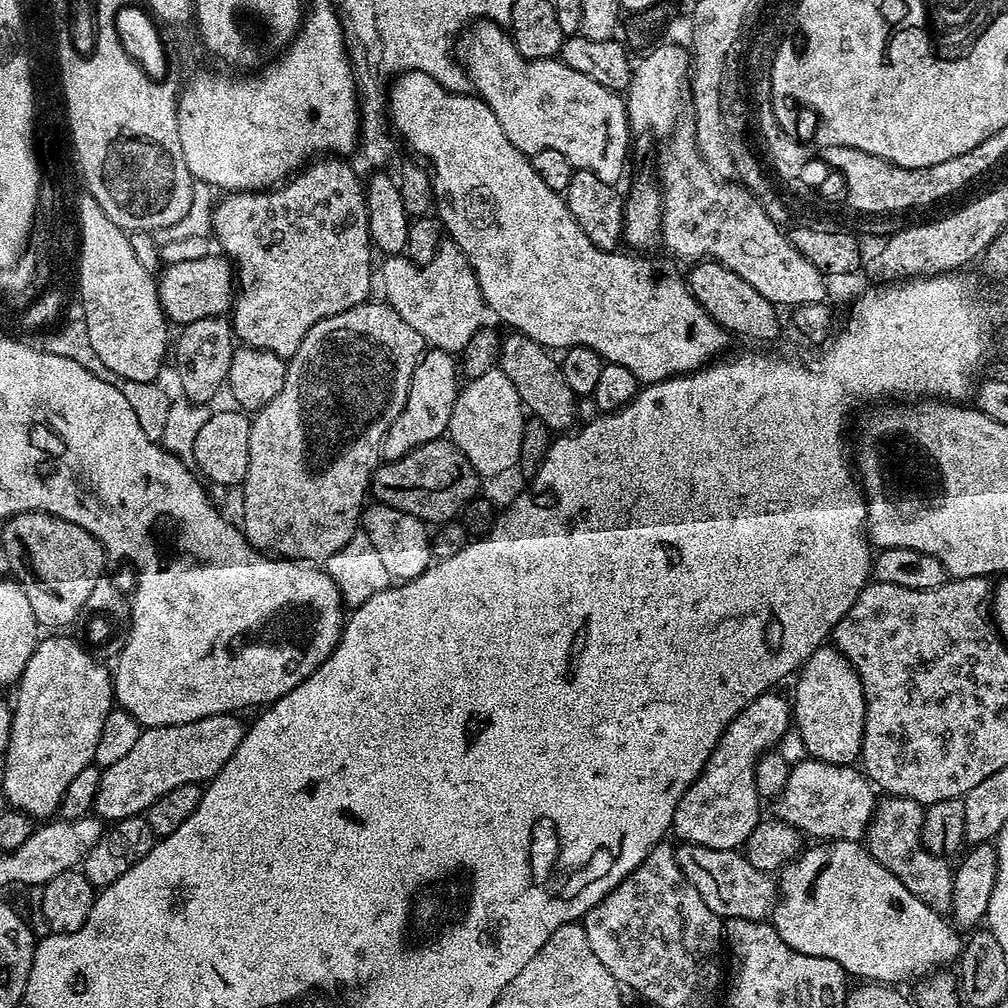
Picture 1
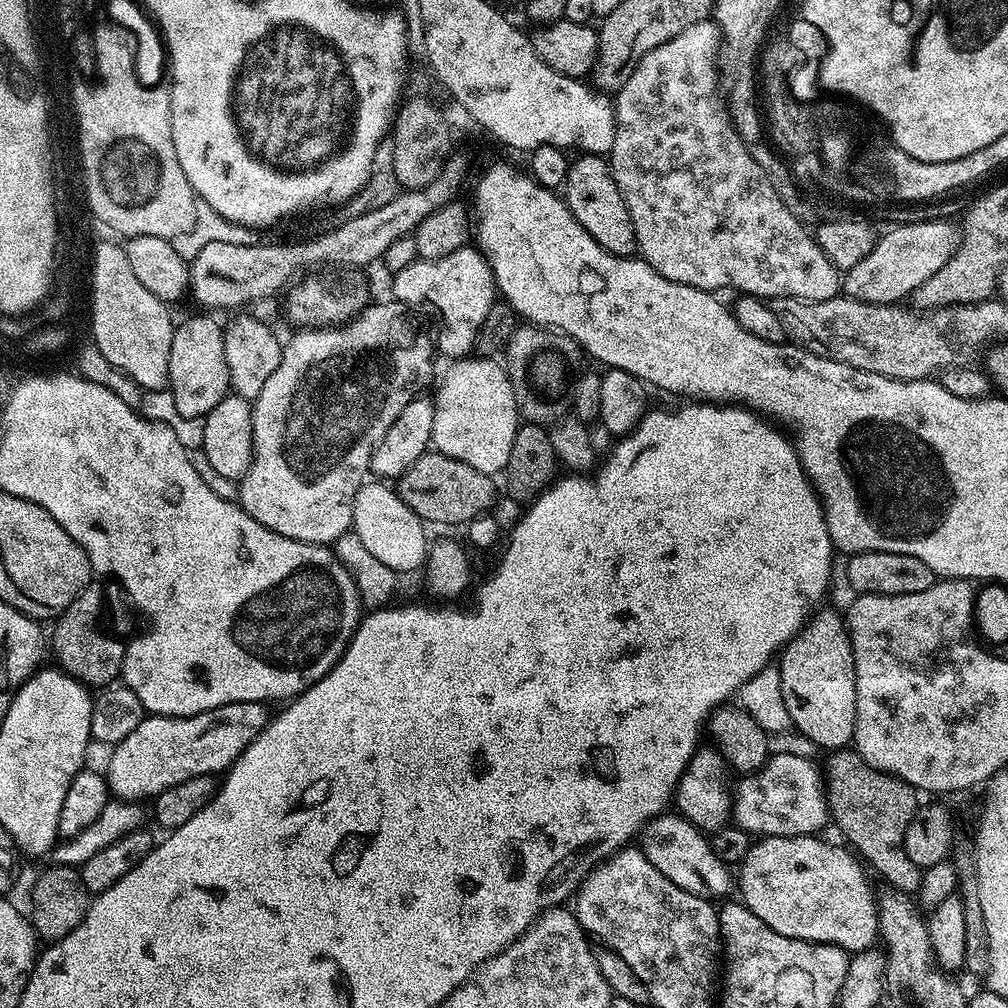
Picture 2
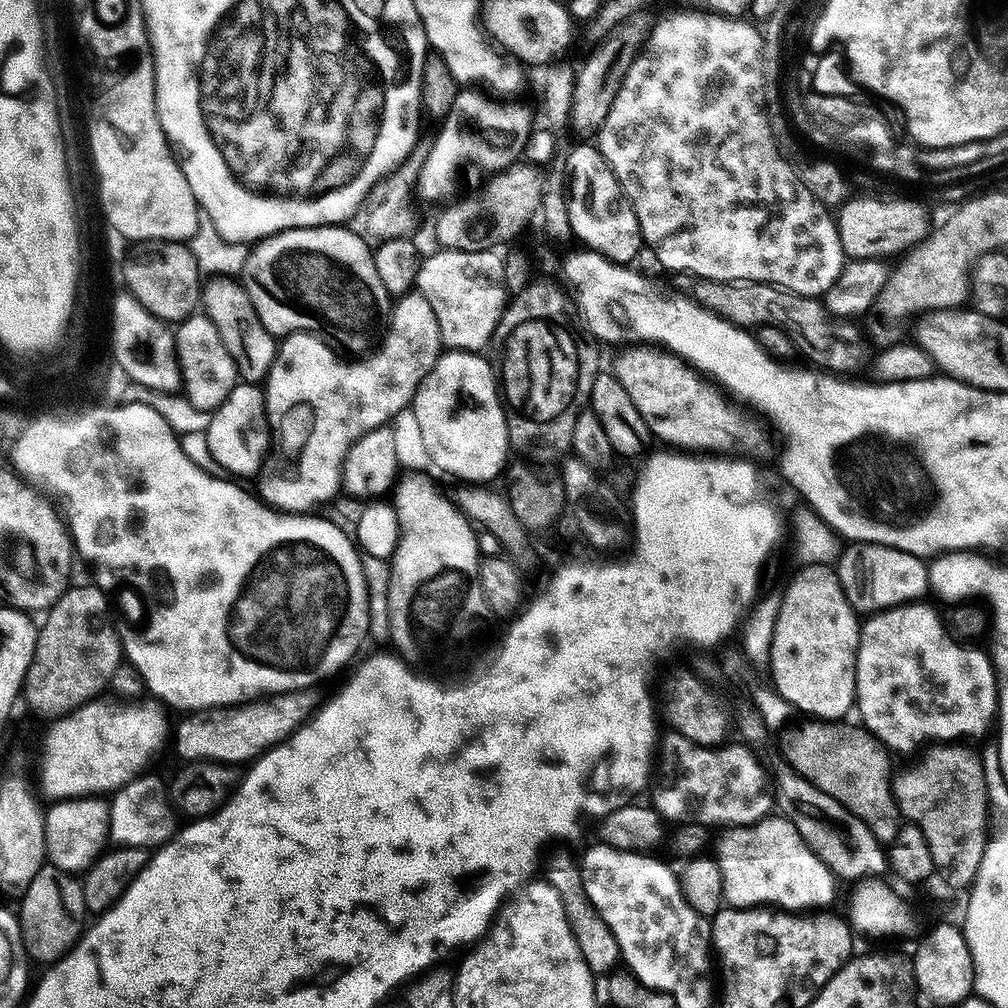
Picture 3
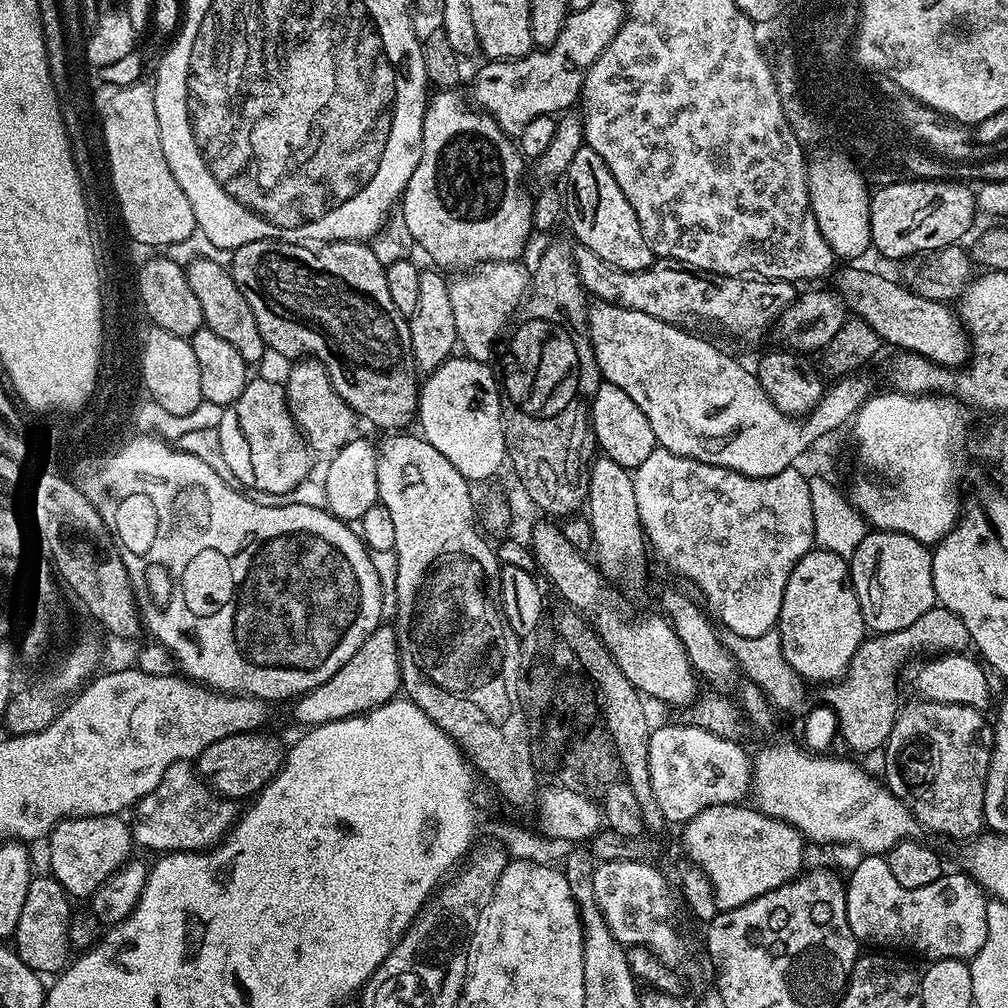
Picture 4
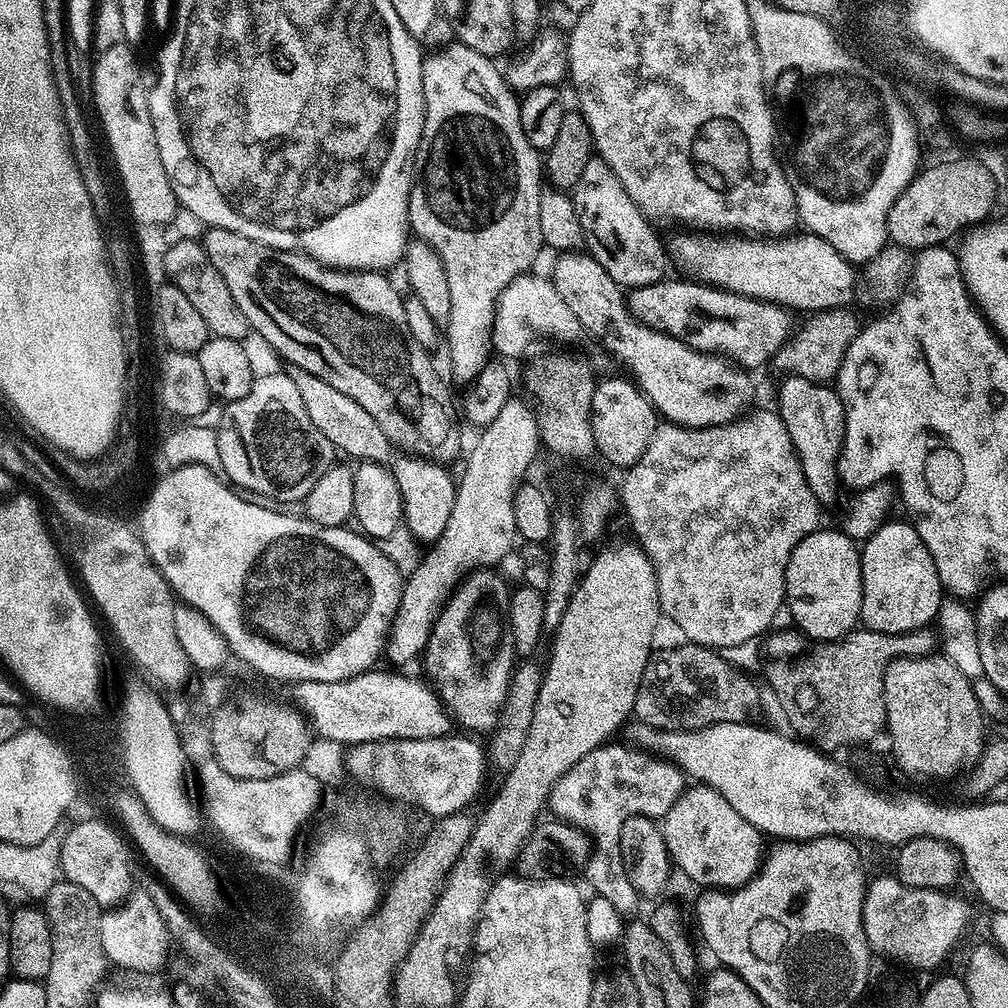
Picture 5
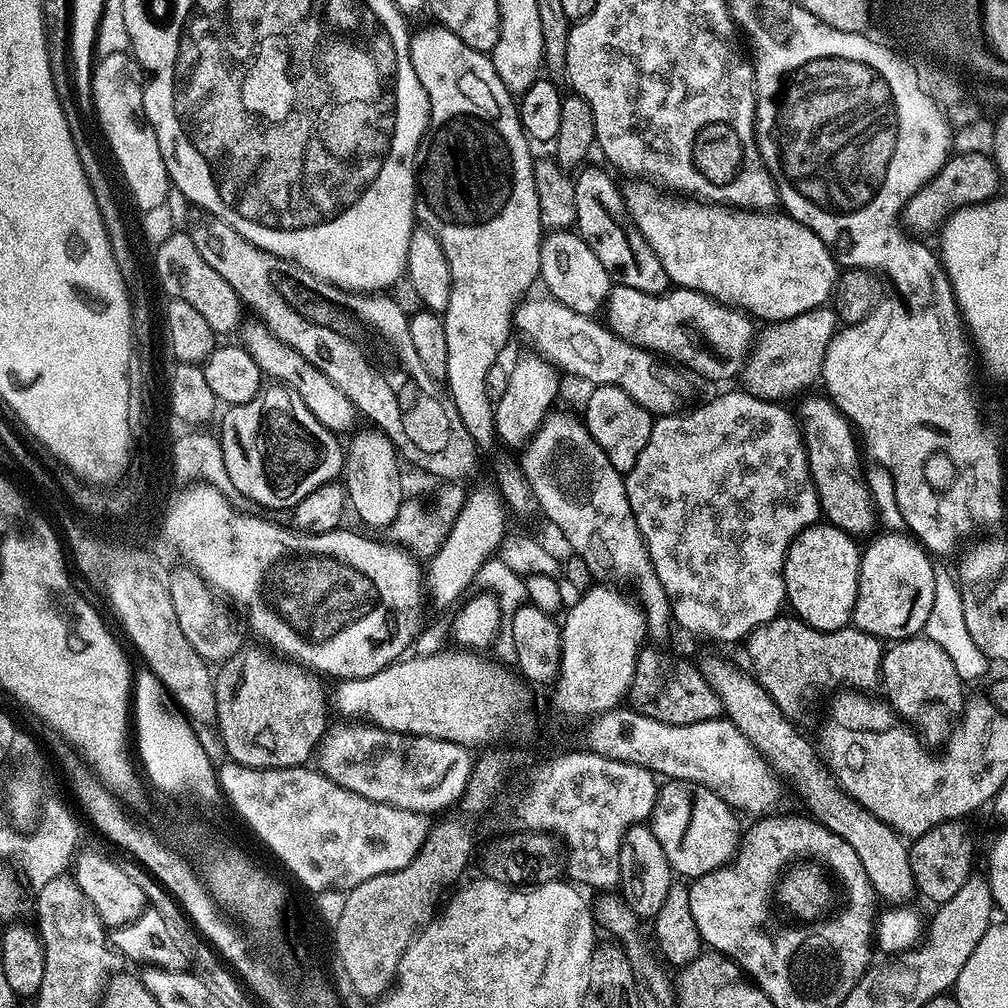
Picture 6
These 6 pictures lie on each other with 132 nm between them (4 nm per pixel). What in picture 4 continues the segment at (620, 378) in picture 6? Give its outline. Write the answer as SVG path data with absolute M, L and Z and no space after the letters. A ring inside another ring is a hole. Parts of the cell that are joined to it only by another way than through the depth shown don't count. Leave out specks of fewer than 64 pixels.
M483 261L482 263L475 265L474 267L459 273L459 276L456 280L452 280L449 283L450 288L450 300L451 305L454 311L454 322L455 322L455 330L457 341L462 348L465 348L466 352L465 355L471 360L477 360L480 363L487 363L490 360L490 356L492 354L492 344L497 340L498 336L501 334L504 326L507 324L509 325L510 319L519 311L521 304L524 302L525 298L527 297L527 293L529 288L531 287L531 269L528 269L523 265L521 261Z

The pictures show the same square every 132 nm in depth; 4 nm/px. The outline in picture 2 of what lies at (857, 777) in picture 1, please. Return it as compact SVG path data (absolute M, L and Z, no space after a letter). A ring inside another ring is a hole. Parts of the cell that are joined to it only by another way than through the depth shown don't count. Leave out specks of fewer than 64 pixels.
M792 754L769 755L758 772L739 777L730 800L735 827L749 834L766 836L811 836L829 823L828 802L824 799L822 776L813 761Z

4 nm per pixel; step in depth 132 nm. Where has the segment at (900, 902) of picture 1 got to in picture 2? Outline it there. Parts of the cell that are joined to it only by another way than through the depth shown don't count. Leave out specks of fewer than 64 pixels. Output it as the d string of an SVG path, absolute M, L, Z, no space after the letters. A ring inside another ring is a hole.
M811 835L757 839L738 864L739 899L770 930L778 930L786 938L836 944L849 954L860 952L878 938L877 897L864 878L865 869L851 851L831 848L826 841L816 839L820 838Z

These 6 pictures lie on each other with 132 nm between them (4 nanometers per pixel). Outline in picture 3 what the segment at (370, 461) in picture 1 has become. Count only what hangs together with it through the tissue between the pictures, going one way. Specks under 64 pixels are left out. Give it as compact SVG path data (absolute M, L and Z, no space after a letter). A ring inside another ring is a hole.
M417 290L406 293L393 303L383 336L384 345L365 364L347 364L339 360L332 353L335 351L321 337L313 336L311 332L293 332L291 336L285 336L279 341L276 357L262 388L264 414L268 417L271 435L275 443L276 440L280 443L280 452L285 462L292 467L289 480L276 480L268 488L267 499L279 511L304 514L315 509L312 508L315 504L334 499L336 491L341 491L344 459L354 442L375 428L385 427L389 423L388 419L398 415L403 408L405 411L415 398L426 374L430 374L434 362L442 354L438 318L430 302Z

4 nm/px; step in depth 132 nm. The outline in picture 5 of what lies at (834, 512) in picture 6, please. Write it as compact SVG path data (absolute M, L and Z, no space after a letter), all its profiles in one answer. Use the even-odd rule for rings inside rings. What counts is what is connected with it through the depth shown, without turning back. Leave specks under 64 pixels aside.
M795 374L785 375L783 379L776 392L775 411L786 426L786 434L790 434L790 442L810 490L814 490L817 500L827 502L838 489L836 459L844 445L844 404L835 387L827 383L807 380Z

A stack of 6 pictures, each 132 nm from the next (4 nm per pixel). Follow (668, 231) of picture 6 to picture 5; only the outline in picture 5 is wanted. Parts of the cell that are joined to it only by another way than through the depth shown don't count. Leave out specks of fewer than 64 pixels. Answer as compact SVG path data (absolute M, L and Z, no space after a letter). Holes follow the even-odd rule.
M803 235L769 242L688 240L684 244L684 260L690 267L704 272L703 279L709 285L726 292L736 292L740 296L749 296L751 300L783 304L797 313L815 314L825 312L828 308L851 305L852 295L856 292L857 269L821 236Z

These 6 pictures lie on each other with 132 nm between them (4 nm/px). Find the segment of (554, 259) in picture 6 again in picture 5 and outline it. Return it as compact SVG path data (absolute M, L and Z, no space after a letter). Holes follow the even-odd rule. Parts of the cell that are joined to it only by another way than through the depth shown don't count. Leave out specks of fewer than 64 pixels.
M565 252L555 257L556 265L550 279L563 302L573 311L579 327L589 332L610 355L624 363L624 368L637 388L648 397L652 407L667 423L680 424L683 428L717 428L741 419L752 404L752 380L745 369L729 362L725 357L700 352L681 340L641 324L628 308L625 289L606 274L606 270L591 254Z

